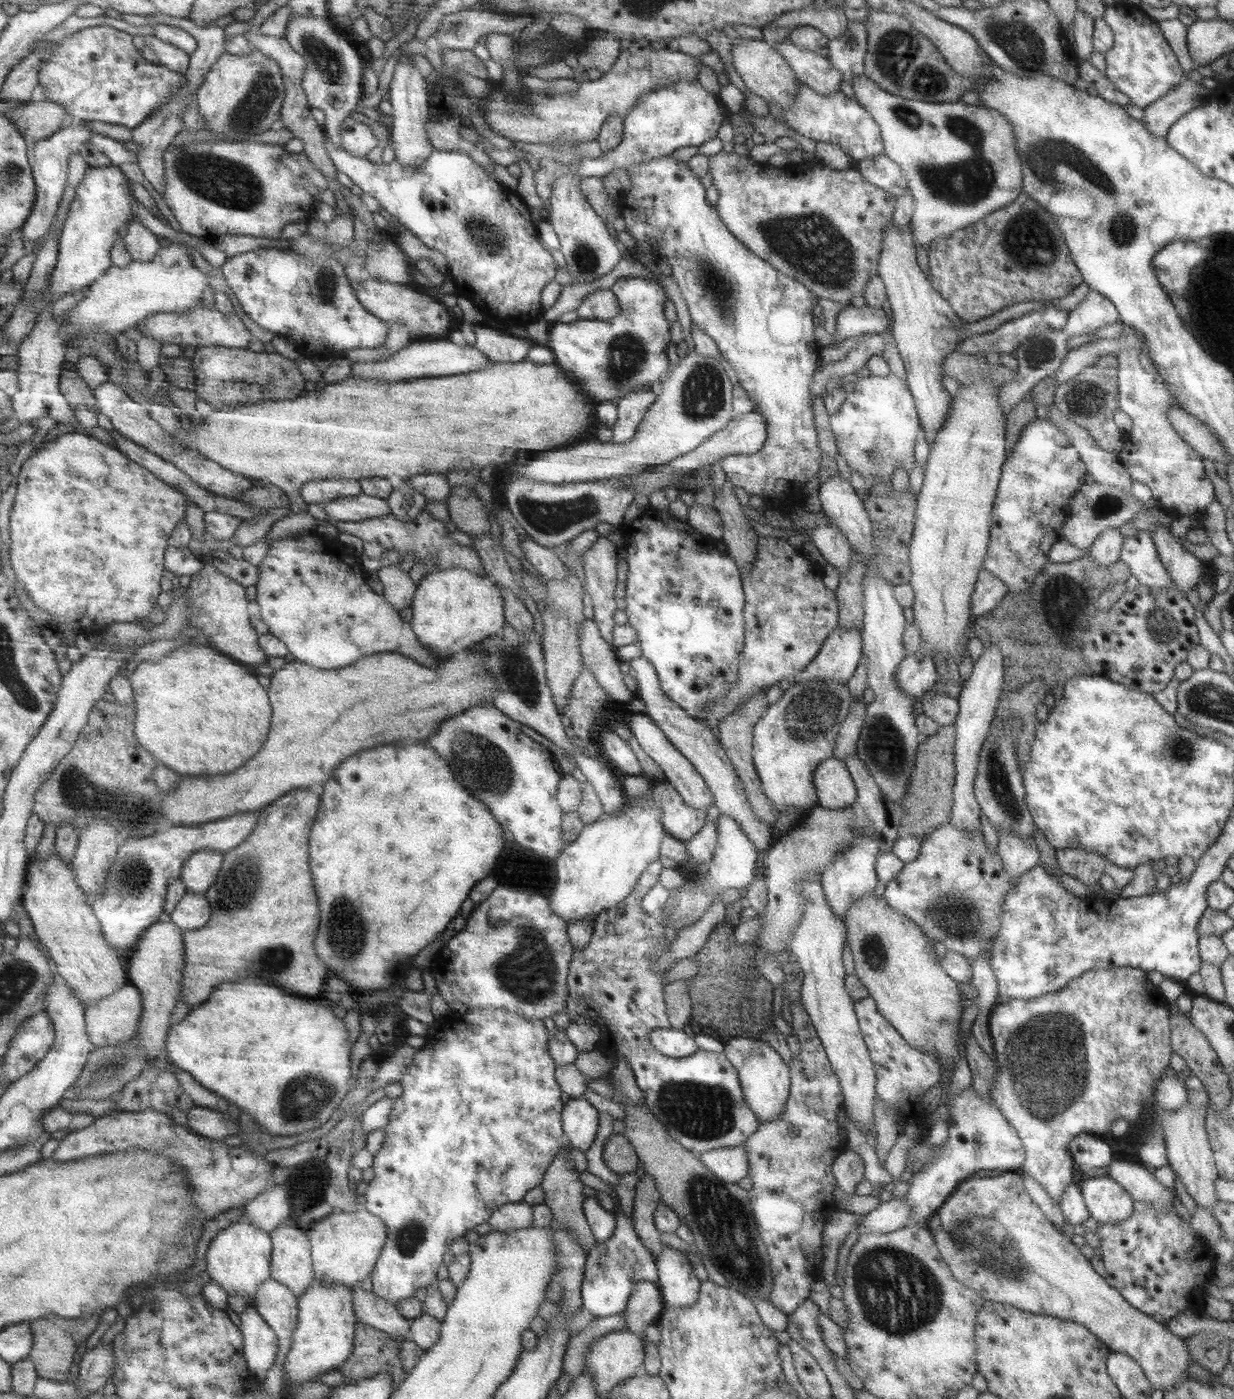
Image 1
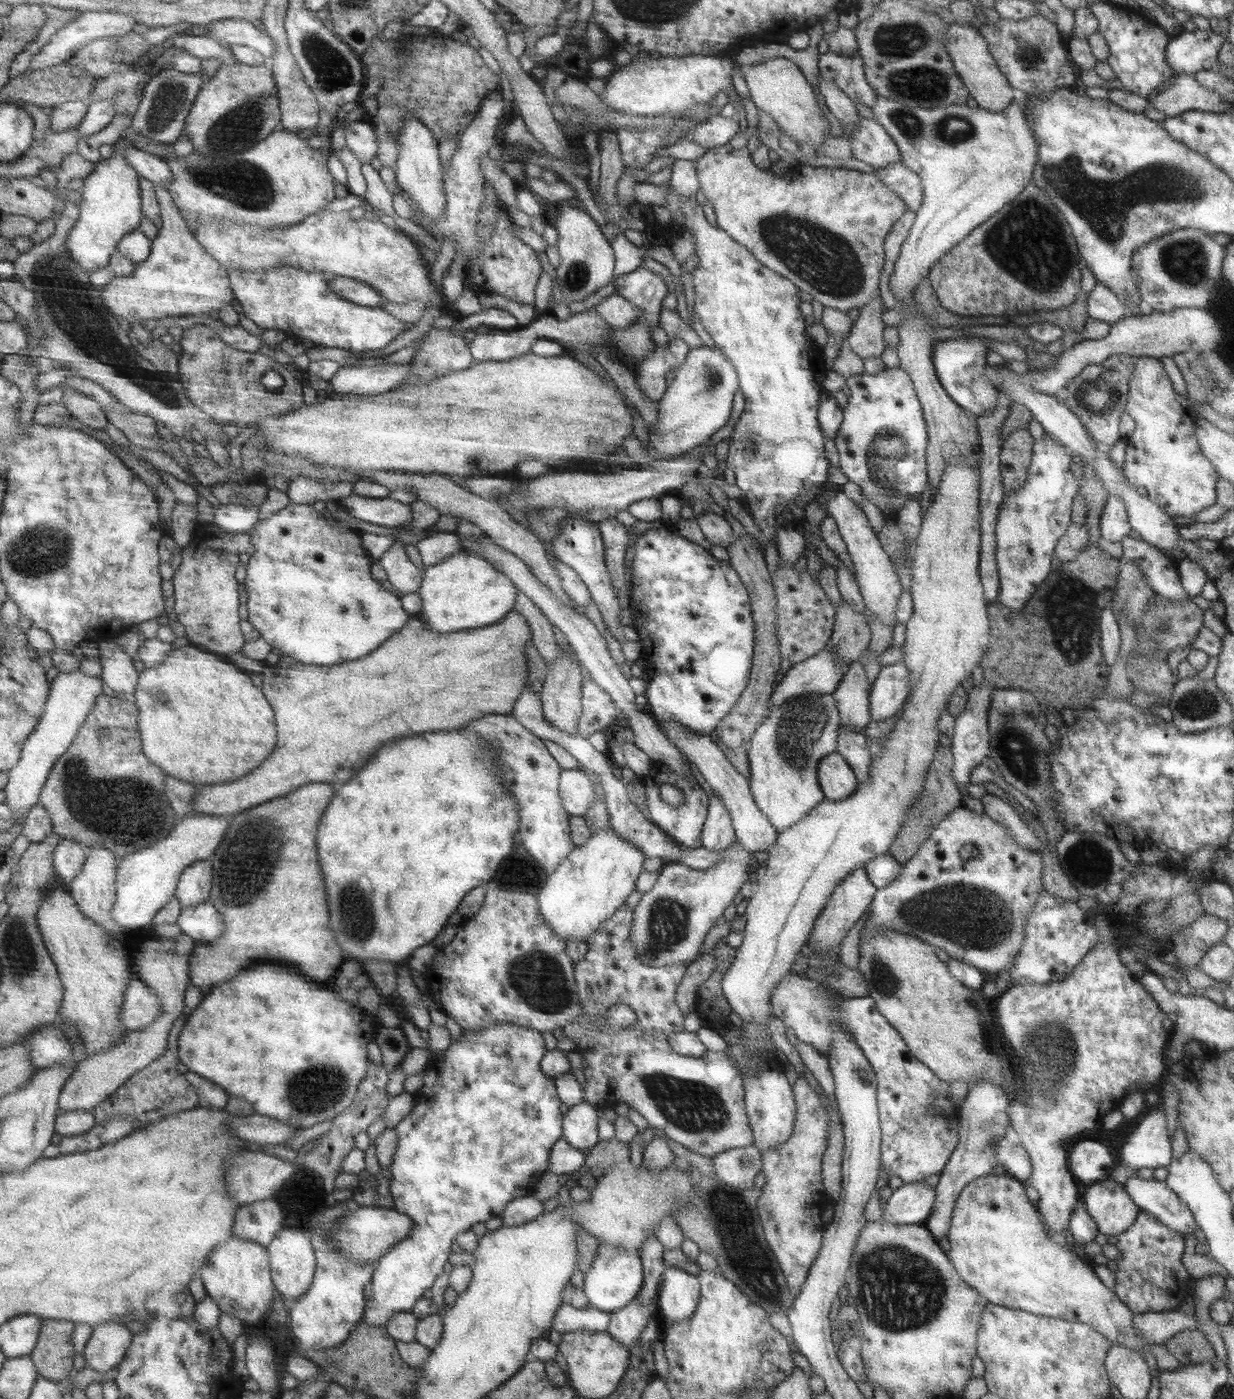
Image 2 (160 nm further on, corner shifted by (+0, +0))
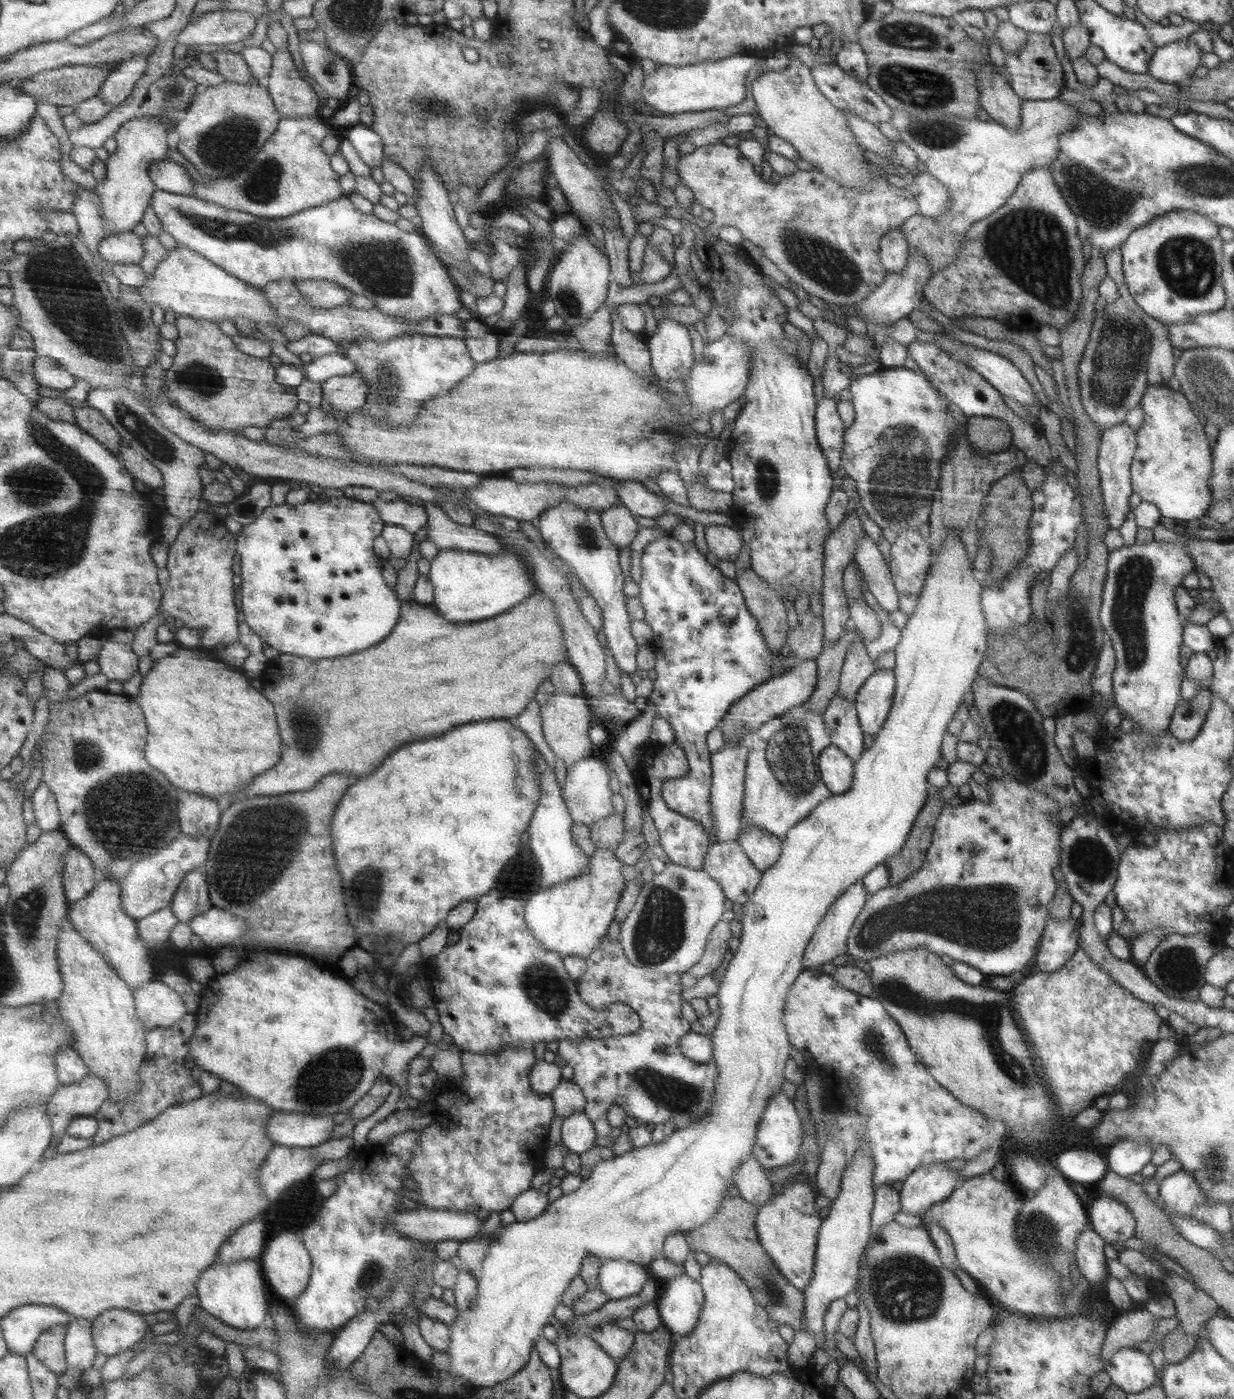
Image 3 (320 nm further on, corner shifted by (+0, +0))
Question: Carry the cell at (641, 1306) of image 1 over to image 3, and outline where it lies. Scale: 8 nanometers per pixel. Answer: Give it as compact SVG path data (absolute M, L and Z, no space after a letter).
M598 1326L589 1334L601 1347L611 1355L616 1364L629 1354L635 1339L634 1329L624 1327Z

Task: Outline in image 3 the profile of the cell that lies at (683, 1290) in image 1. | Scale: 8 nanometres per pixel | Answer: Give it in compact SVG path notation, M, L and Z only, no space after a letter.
M684 1274L664 1281L666 1290L657 1301L661 1319L674 1340L686 1337L697 1325L705 1294L698 1280Z

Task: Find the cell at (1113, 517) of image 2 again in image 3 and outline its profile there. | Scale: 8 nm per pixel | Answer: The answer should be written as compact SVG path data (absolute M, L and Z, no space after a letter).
M1128 423L1117 424L1109 429L1104 429L1098 449L1097 467L1101 476L1103 503L1105 504L1106 512L1108 512L1106 518L1108 518L1111 528L1118 529L1124 522L1125 516L1132 510L1129 498L1133 493L1131 464L1137 449L1136 432L1137 430Z

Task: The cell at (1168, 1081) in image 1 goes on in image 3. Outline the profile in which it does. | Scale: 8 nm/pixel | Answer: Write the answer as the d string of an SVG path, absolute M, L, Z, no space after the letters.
M1119 1141L1110 1146L1105 1154L1106 1163L1112 1172L1120 1177L1130 1178L1151 1163L1154 1149L1134 1141Z

